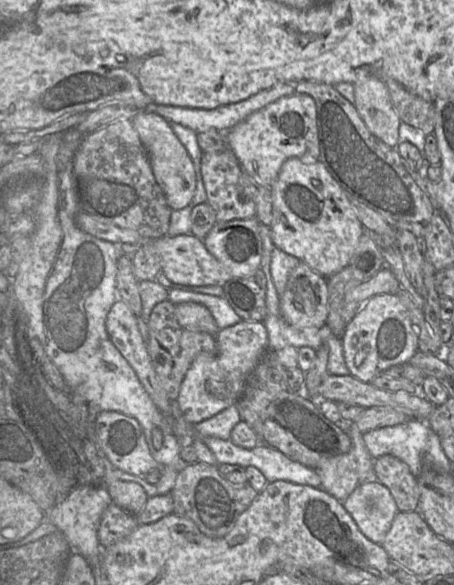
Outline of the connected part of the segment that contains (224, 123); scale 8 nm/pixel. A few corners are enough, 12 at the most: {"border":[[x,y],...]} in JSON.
{"border":[[280,83],[213,109],[149,104],[168,122],[197,133],[229,131],[249,115],[296,93]]}

